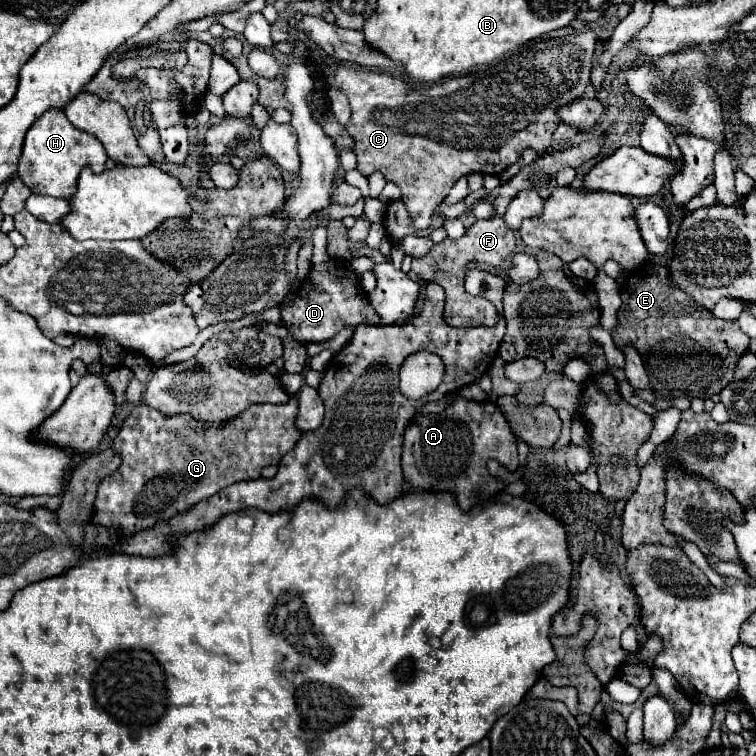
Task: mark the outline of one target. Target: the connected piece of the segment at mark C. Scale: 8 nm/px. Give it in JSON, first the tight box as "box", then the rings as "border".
{"box":[326,30,598,232],"border":[[[588,30],[572,36],[528,42],[490,66],[430,84],[426,86],[426,122],[424,118],[420,118],[420,114],[412,112],[412,108],[422,96],[422,90],[414,88],[402,78],[394,78],[390,74],[380,74],[374,70],[358,72],[342,66],[330,72],[326,80],[328,86],[342,90],[350,100],[352,118],[348,120],[346,130],[356,144],[354,152],[358,156],[358,170],[364,176],[370,176],[372,172],[382,172],[386,180],[394,182],[402,190],[402,200],[410,212],[416,230],[422,232],[430,228],[436,206],[448,196],[450,188],[458,182],[458,178],[470,172],[488,172],[498,176],[506,168],[516,164],[522,150],[526,148],[536,148],[536,152],[540,154],[546,152],[546,148],[552,144],[552,134],[562,122],[558,118],[558,110],[564,104],[578,100],[590,82],[596,40],[598,36]]]}

